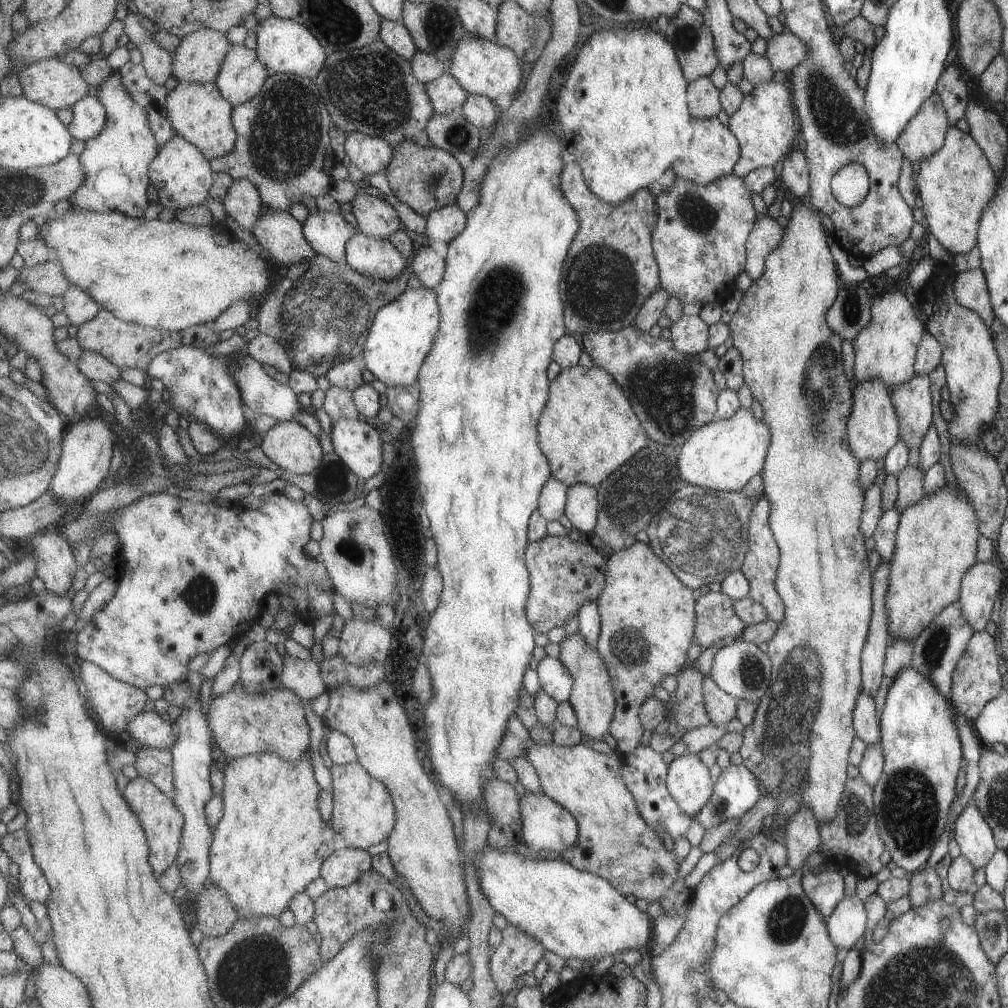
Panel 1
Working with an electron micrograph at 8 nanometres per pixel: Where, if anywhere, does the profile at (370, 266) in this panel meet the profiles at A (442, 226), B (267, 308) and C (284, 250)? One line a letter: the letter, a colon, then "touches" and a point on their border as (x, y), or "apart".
A: apart
B: touches (373, 277)
C: apart

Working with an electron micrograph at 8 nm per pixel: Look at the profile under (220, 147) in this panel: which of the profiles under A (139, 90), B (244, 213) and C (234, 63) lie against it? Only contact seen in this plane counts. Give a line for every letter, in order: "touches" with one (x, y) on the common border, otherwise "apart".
A: touches (169, 114)
B: apart
C: touches (223, 95)

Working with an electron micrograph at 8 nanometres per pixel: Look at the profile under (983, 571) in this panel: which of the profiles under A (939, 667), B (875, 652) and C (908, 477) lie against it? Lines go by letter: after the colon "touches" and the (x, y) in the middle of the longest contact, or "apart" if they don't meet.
A: touches (963, 617)
B: apart
C: apart

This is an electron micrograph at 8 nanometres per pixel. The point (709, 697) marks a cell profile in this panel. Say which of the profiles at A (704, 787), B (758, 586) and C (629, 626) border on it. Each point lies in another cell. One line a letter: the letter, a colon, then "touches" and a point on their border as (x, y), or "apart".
A: apart
B: apart
C: apart

